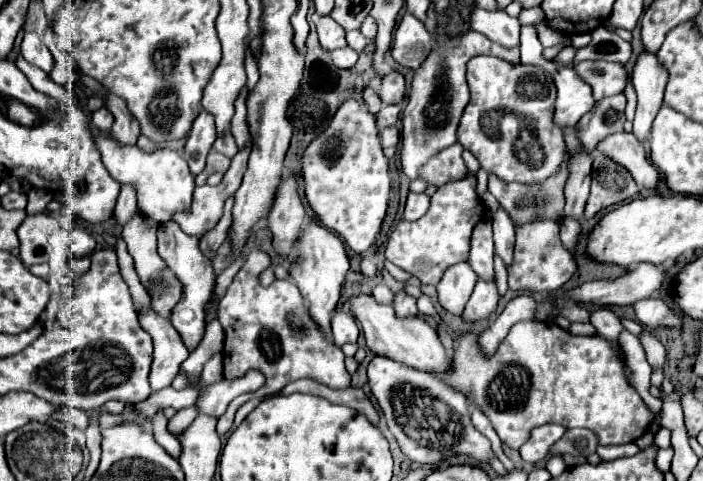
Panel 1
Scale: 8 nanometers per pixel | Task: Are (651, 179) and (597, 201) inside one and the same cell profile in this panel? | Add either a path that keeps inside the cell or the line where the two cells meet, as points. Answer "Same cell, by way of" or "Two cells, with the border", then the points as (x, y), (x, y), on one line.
Two cells, with the border (596, 151), (607, 155), (607, 158), (612, 158), (613, 162), (618, 162), (623, 168), (626, 168), (633, 177), (634, 183), (637, 183), (641, 189)

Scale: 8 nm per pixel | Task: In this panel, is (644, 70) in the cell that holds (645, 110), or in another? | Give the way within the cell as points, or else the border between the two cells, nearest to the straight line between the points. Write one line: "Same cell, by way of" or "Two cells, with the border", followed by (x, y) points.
Same cell, by way of (647, 90)

